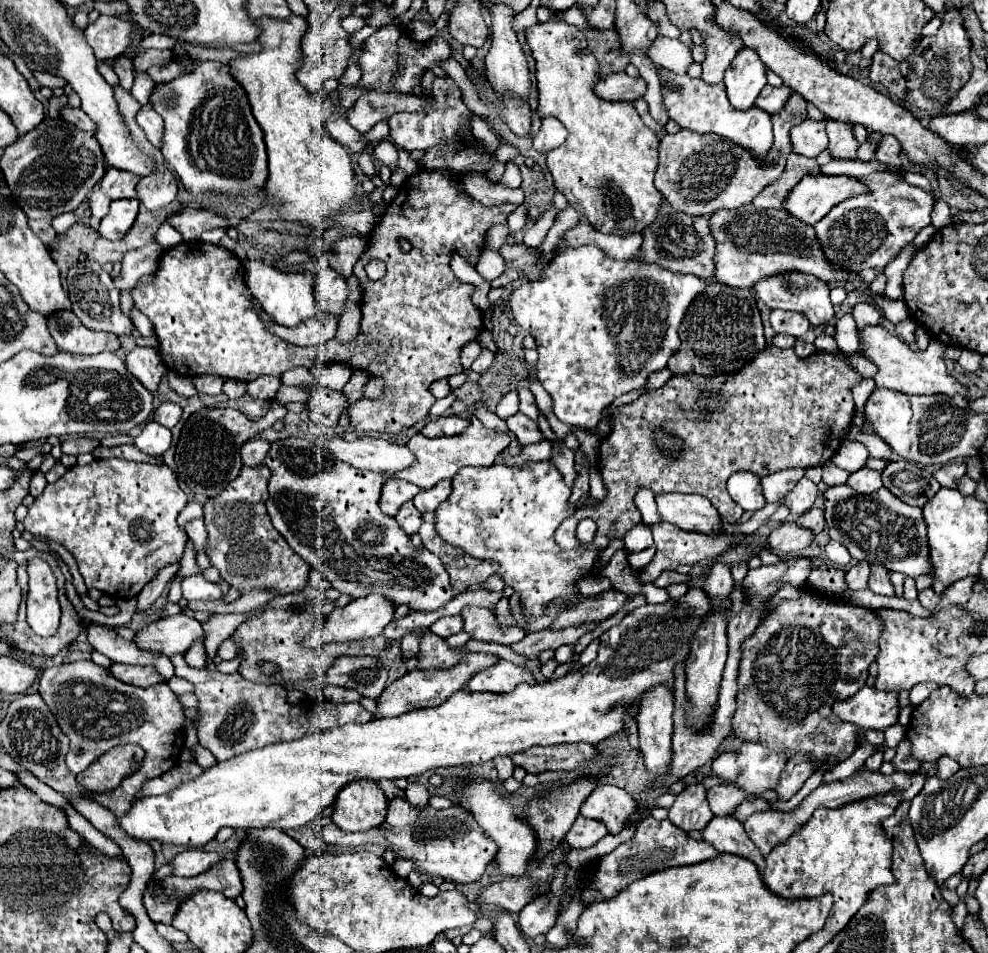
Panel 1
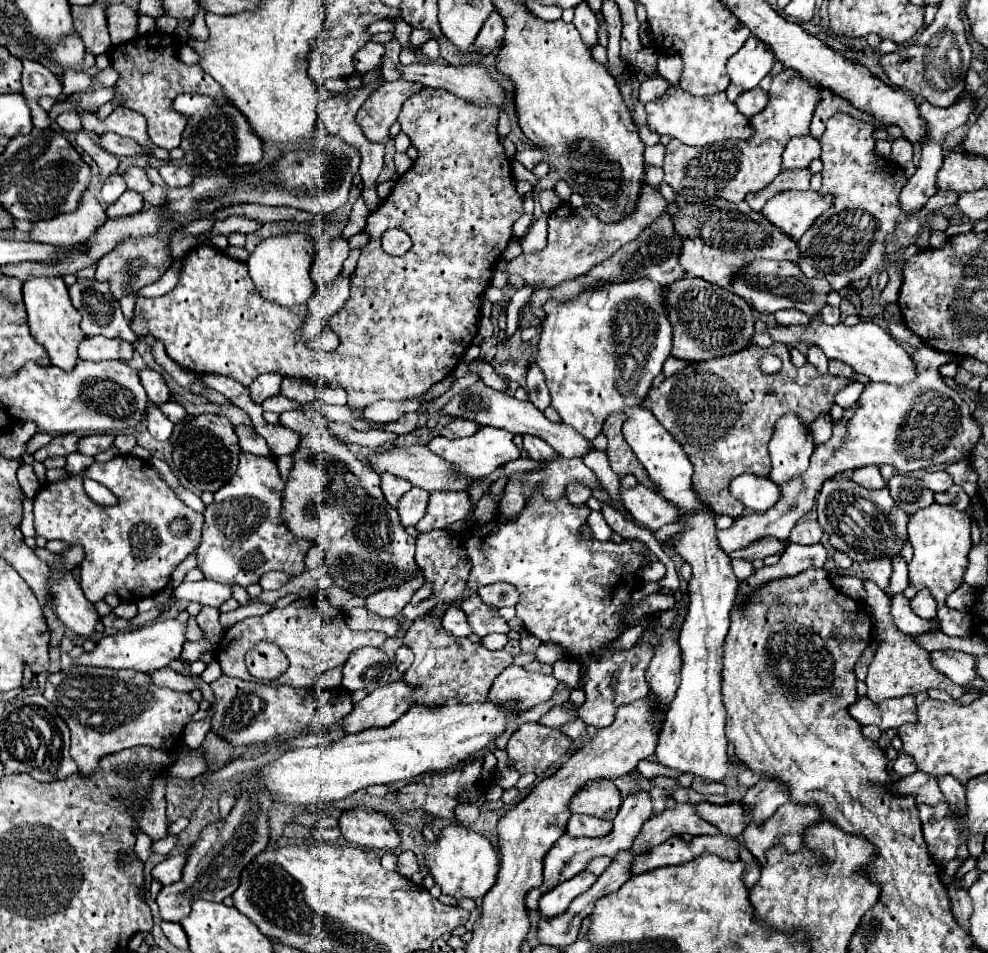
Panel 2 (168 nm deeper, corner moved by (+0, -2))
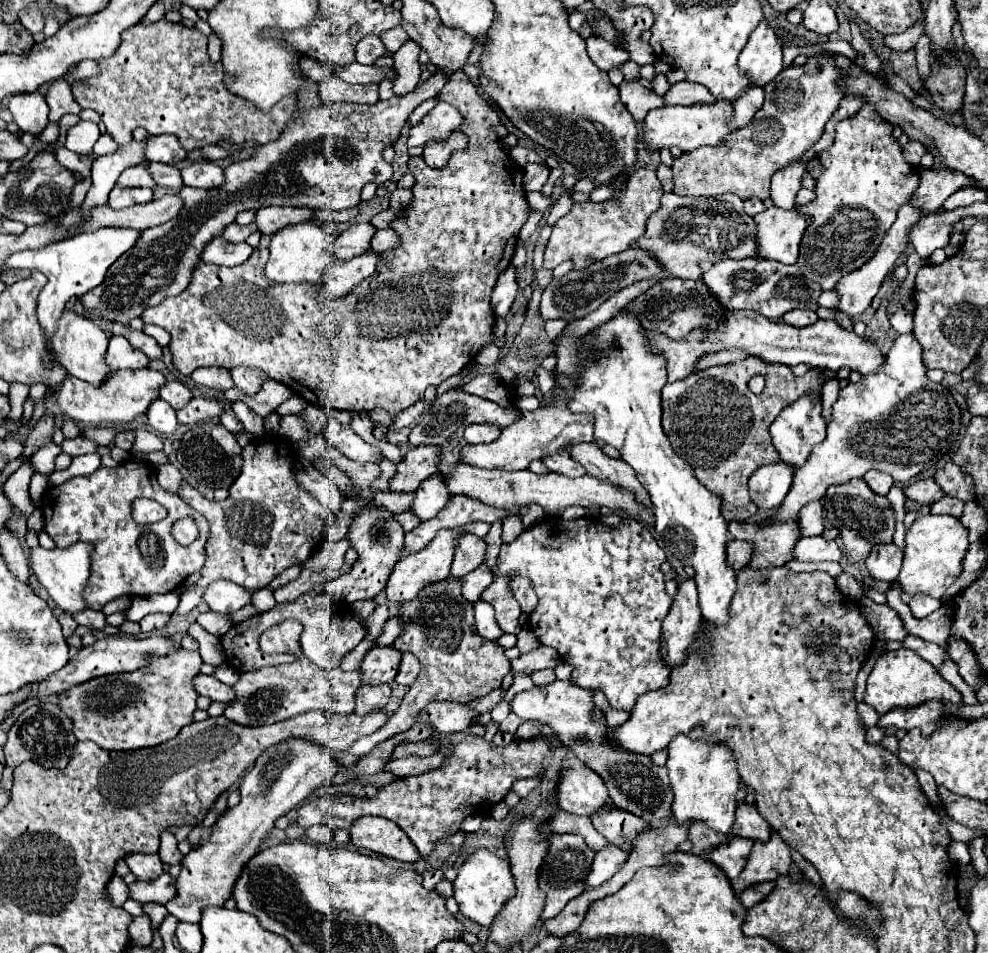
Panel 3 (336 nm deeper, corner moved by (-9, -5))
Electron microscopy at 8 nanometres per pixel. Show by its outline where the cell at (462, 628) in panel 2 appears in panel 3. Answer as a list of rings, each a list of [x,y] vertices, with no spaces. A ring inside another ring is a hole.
[[[482,600],[474,602],[474,616],[476,616],[476,630],[480,636],[488,640],[496,640],[504,634],[502,628],[498,628],[494,620],[494,608],[488,602],[482,602]]]

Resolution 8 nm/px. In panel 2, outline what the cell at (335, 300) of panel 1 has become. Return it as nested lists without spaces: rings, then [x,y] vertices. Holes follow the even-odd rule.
[[[335,239],[327,247],[319,249],[315,255],[315,261],[313,261],[313,269],[311,269],[315,287],[325,287],[325,289],[333,287],[347,255],[349,255],[347,239]]]

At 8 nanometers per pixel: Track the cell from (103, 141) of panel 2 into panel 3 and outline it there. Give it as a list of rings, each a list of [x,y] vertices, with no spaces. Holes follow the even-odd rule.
[[[150,136],[144,140],[148,162],[164,162],[164,164],[178,164],[186,160],[186,150],[174,136]]]

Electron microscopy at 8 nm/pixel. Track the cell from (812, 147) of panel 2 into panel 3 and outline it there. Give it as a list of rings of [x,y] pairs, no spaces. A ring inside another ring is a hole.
[[[794,160],[788,168],[782,168],[772,176],[770,198],[774,206],[784,208],[784,210],[790,210],[796,206],[794,200],[796,200],[796,192],[802,188],[800,178],[804,172],[806,172],[806,164]]]

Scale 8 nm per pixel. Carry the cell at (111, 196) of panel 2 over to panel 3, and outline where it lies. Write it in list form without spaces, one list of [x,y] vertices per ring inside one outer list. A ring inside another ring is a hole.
[[[138,164],[138,166],[126,168],[126,170],[120,174],[118,186],[122,186],[122,188],[138,188],[138,186],[156,188],[158,184],[154,182],[154,178],[152,178],[152,174],[148,172],[148,168],[146,168],[144,164]]]

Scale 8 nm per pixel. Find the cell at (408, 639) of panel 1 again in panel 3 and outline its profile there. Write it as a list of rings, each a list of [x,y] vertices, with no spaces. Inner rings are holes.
[[[402,654],[402,662],[400,662],[400,670],[396,674],[396,682],[404,684],[404,686],[412,686],[416,676],[420,672],[420,662],[414,654]]]

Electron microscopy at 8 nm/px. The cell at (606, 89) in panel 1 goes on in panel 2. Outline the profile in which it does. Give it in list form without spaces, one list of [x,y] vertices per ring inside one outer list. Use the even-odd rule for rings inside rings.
[[[657,77],[657,79],[647,79],[647,81],[643,81],[643,83],[639,85],[639,101],[649,103],[649,101],[661,97],[667,87],[669,87],[669,83],[667,83],[665,79],[661,79],[661,77]]]

